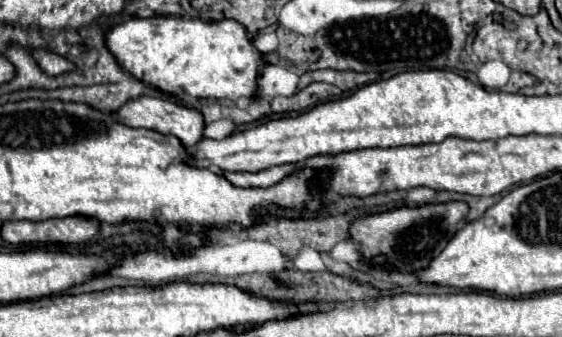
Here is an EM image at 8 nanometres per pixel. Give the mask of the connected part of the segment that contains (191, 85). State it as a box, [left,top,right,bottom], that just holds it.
[107,16,267,102]

